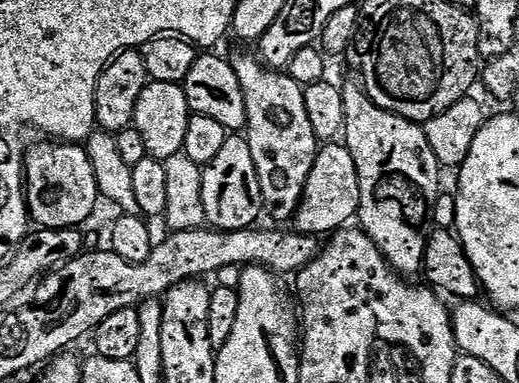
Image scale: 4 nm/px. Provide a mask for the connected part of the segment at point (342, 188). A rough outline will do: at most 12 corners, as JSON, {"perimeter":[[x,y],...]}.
{"perimeter":[[342,141],[318,147],[293,217],[327,236],[359,213],[357,164]]}

